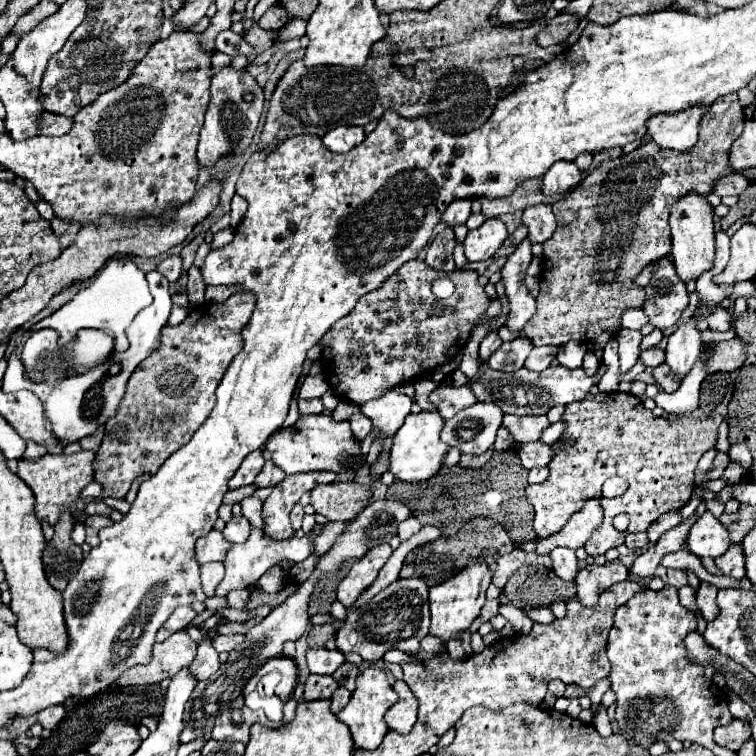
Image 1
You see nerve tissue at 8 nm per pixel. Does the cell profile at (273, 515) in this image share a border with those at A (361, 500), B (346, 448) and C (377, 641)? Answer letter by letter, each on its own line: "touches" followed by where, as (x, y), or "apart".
A: touches (321, 484)
B: touches (311, 471)
C: apart

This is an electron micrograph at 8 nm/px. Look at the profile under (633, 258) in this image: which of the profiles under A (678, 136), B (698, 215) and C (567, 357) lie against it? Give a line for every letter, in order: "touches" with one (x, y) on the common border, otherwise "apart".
A: touches (698, 133)
B: touches (669, 215)
C: touches (572, 340)

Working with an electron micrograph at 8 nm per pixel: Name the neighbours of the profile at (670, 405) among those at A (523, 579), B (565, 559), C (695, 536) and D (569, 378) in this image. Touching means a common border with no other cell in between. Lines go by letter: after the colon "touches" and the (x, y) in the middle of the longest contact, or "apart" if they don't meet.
A: apart
B: apart
C: apart
D: apart

